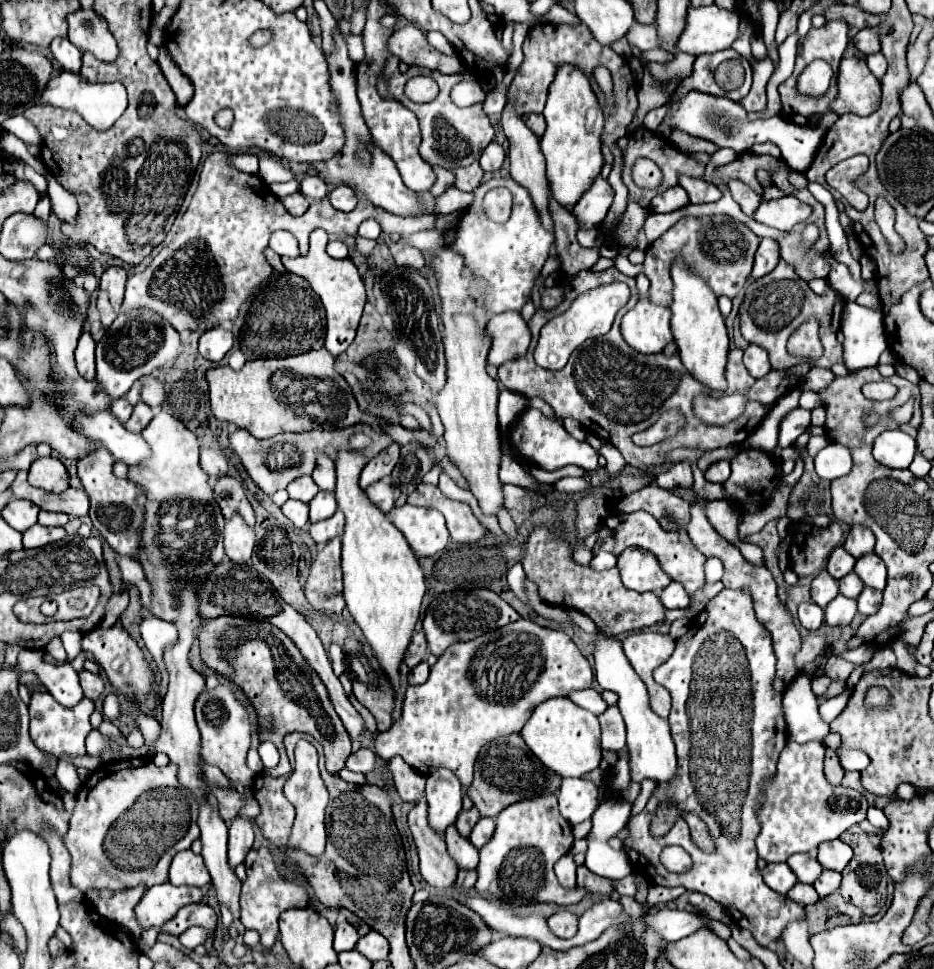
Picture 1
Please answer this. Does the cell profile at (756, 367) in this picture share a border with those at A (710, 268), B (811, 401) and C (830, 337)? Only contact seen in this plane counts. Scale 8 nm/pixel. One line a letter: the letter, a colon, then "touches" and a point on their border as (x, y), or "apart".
A: apart
B: apart
C: touches (766, 351)

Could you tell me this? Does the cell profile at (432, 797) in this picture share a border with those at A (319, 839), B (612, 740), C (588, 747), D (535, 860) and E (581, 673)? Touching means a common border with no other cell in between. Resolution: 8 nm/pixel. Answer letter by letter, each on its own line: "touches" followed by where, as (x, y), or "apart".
A: apart
B: apart
C: apart
D: apart
E: touches (455, 775)

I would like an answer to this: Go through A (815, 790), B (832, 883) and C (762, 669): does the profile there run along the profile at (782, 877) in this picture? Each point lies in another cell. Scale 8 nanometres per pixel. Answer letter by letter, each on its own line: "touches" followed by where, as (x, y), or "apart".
A: touches (776, 862)
B: apart
C: touches (770, 887)

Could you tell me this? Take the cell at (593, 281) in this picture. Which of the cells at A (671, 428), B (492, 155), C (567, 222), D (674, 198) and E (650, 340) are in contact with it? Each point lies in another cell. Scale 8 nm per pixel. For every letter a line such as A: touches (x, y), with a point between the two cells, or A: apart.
A: touches (654, 423)
B: apart
C: touches (575, 273)
D: apart
E: touches (620, 326)

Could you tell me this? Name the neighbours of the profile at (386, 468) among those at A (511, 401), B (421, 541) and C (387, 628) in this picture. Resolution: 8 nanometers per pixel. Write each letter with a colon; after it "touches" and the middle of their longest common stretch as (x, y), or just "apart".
A: apart
B: apart
C: touches (360, 474)

